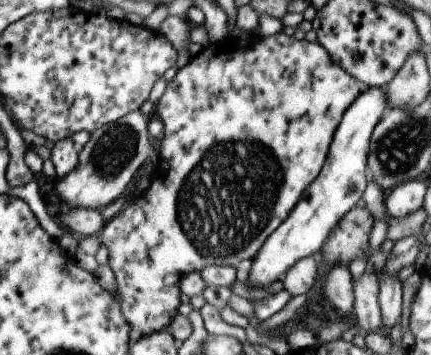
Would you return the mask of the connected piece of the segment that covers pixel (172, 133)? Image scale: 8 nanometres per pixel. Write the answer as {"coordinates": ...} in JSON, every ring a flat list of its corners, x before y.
{"coordinates":[[283,31,262,38,251,34,244,40,234,38,229,34,225,40,202,47,197,54,191,56,189,62,180,68,174,78,166,84,164,94,155,103,153,116,163,123,164,134,159,150,154,156,157,162,148,189,133,202,127,203,119,214,106,221,99,234,101,244,107,246,108,265,117,282,114,297,130,326,132,337,141,337,159,332,161,329,169,329,177,314,177,308,182,304,179,301,179,295,182,292,181,278,192,272,201,272,213,265,229,265,236,268,242,260,253,260,269,234,289,216,300,196,321,172,338,124,345,111,360,94,355,77,333,62,329,53,319,43,315,44,305,39,297,41,293,36,285,35]]}

